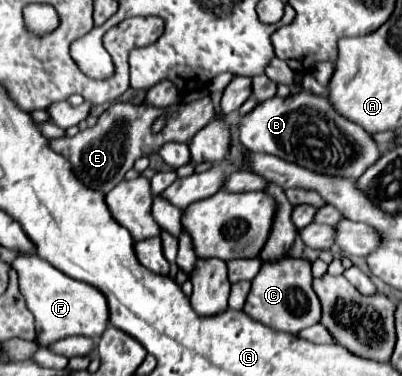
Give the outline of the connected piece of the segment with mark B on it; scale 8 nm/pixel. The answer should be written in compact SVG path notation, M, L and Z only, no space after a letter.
M299 92L287 98L273 96L263 100L241 118L237 128L239 140L247 150L273 154L287 162L295 162L303 168L331 176L355 180L371 162L375 162L375 158L381 156L377 144L361 126L335 114L327 98L313 92Z

